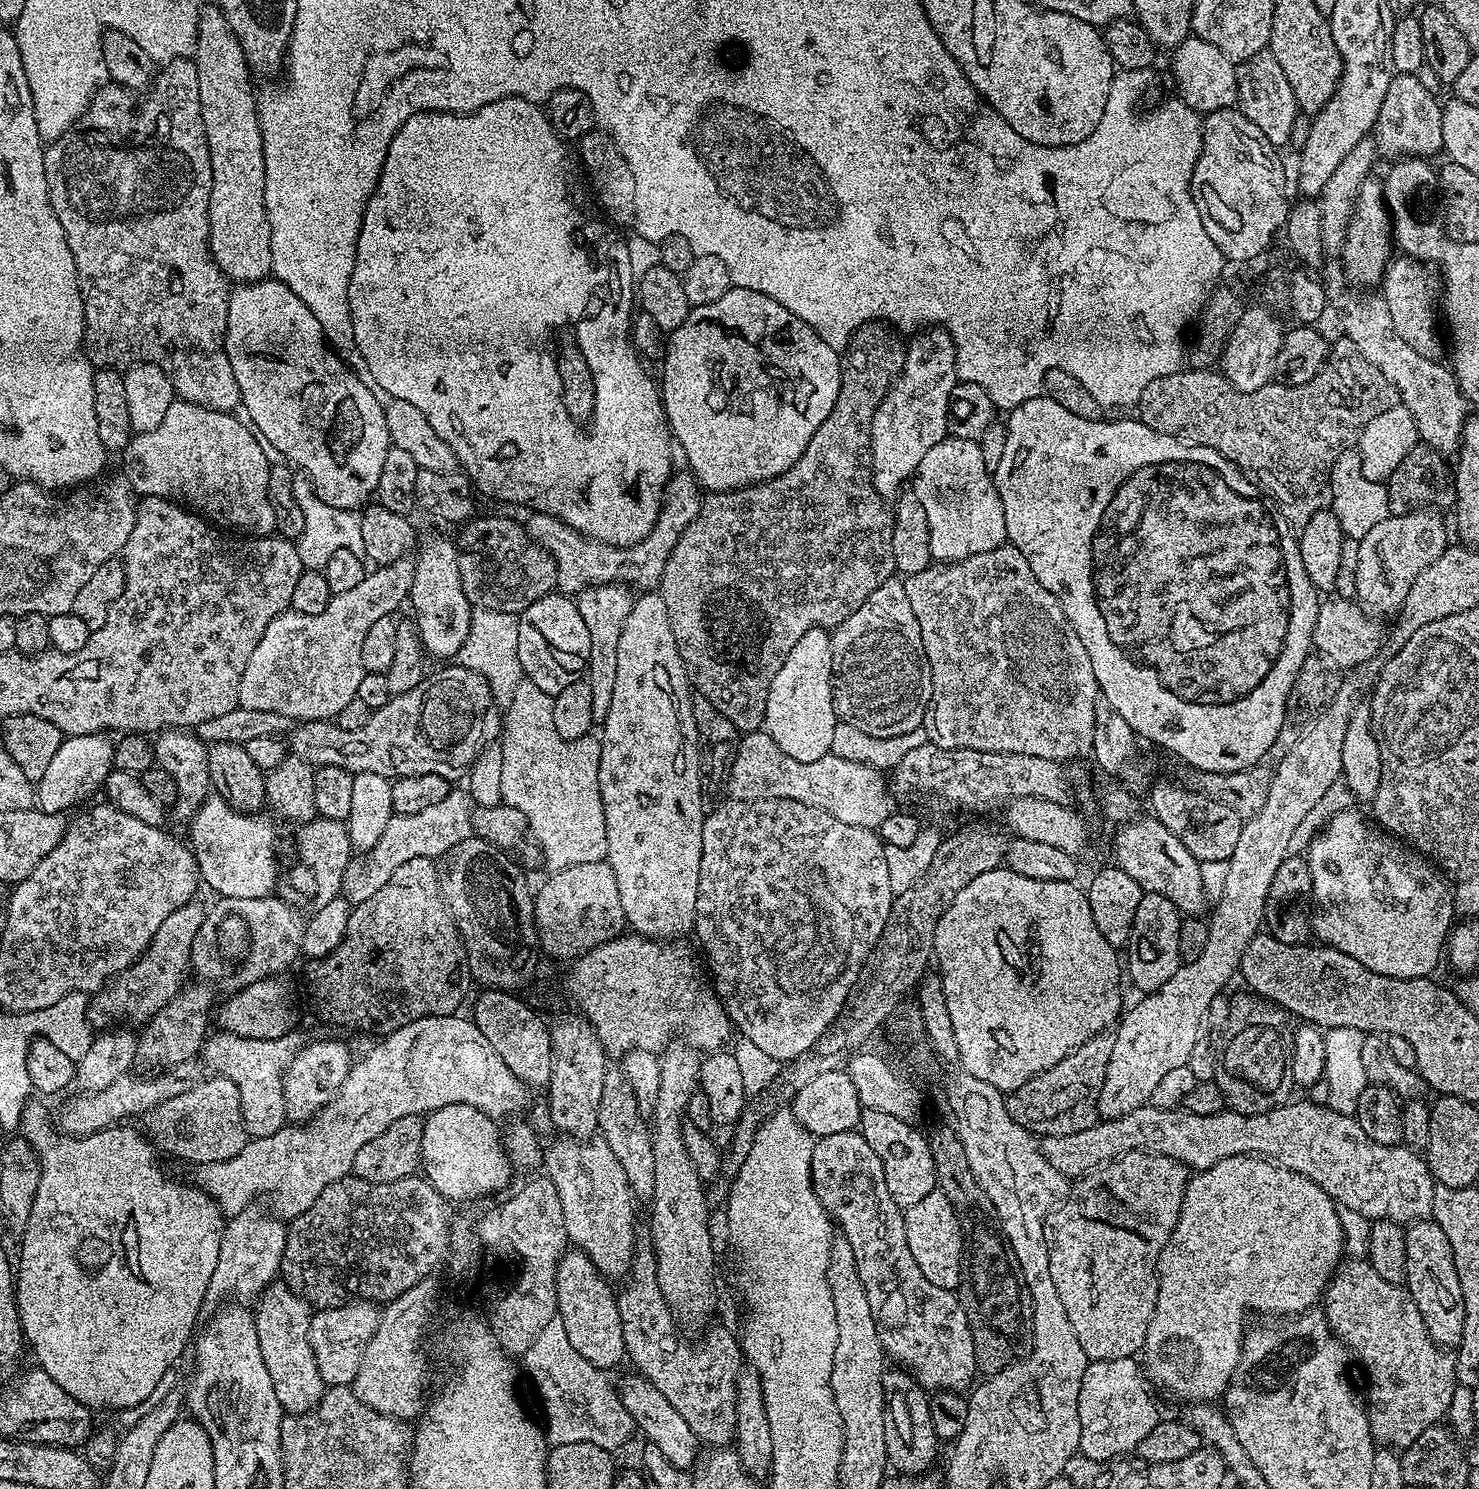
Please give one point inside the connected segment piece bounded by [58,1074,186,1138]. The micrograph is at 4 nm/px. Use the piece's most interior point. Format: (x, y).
(132, 1095)

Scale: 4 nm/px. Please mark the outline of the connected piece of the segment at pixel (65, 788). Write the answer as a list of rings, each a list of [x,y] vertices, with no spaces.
[[[105,733],[65,737],[58,751],[54,754],[42,778],[37,781],[35,799],[56,800],[55,811],[64,814],[67,808],[83,802],[87,796],[98,792],[104,780],[113,771],[115,765],[115,743]]]

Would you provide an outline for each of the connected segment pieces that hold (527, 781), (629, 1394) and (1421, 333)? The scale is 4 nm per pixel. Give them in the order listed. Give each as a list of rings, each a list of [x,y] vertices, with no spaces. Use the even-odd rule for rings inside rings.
[[[516,720],[516,728],[508,732],[508,748],[501,744],[502,788],[499,799],[507,807],[526,814],[532,836],[540,846],[543,863],[549,864],[549,869],[582,866],[582,862],[605,859],[608,855],[606,814],[602,810],[602,794],[598,790],[599,739],[595,735],[584,734],[584,744],[572,744],[572,748],[568,748],[567,742],[560,752],[556,752],[556,760],[552,760],[552,756],[536,756],[536,752],[528,752],[528,748],[532,748],[532,736],[524,736],[524,728],[520,728],[520,724],[524,724],[524,720]]]
[[[631,1374],[618,1380],[620,1402],[626,1408],[626,1414],[630,1414],[633,1425],[645,1437],[647,1443],[658,1446],[662,1450],[662,1458],[666,1462],[674,1462],[674,1466],[688,1470],[699,1461],[702,1455],[702,1445],[690,1425],[678,1415],[678,1410],[666,1402],[665,1396],[648,1379],[639,1374]]]
[[[1400,254],[1384,269],[1383,288],[1382,308],[1390,318],[1392,331],[1408,345],[1414,346],[1422,358],[1443,361],[1446,356],[1446,340],[1442,335],[1442,320],[1438,315],[1438,305],[1442,300],[1441,277],[1427,263]]]

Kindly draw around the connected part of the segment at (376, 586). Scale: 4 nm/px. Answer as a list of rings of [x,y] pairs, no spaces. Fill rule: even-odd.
[[[412,558],[381,564],[365,574],[362,582],[354,586],[354,590],[333,596],[330,606],[326,606],[322,614],[298,614],[289,610],[275,616],[270,626],[266,626],[266,634],[262,634],[258,646],[254,646],[254,654],[250,654],[246,674],[240,683],[243,707],[270,710],[294,722],[331,721],[335,718],[358,694],[358,686],[365,674],[362,666],[362,641],[370,631],[370,626],[374,626],[378,618],[392,616],[395,608],[403,600],[405,603],[409,599],[415,573],[416,561]]]

